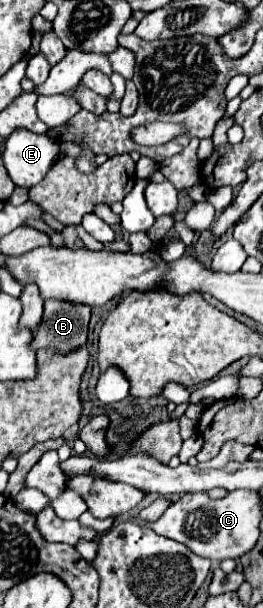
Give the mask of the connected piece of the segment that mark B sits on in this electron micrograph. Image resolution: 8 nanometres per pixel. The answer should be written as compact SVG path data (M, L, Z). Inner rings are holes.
M48 298L42 324L34 336L34 350L52 348L64 354L86 344L88 322L90 306Z

